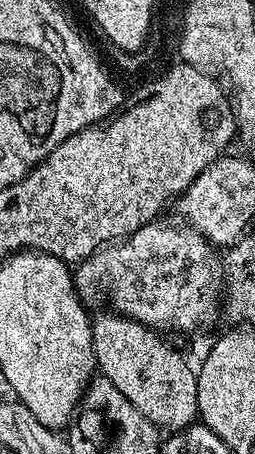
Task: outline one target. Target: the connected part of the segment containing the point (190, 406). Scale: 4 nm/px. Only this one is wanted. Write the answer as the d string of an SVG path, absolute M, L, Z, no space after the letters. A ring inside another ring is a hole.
M119 313L112 315L95 316L92 319L92 344L96 354L96 366L99 374L105 379L114 381L122 392L122 397L142 413L158 429L165 429L169 432L180 431L184 427L190 427L198 419L198 385L196 384L196 371L188 368L184 355L175 351L162 336L159 330L153 329L138 320L129 319Z

